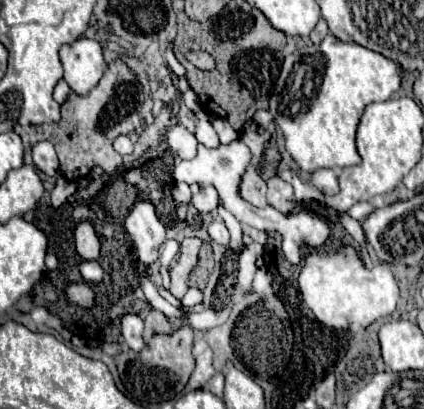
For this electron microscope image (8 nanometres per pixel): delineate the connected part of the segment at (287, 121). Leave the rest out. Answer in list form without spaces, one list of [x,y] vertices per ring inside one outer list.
[[[329,33],[321,45],[301,47],[285,57],[269,97],[269,113],[283,133],[285,149],[301,171],[343,169],[361,163],[355,133],[363,109],[373,101],[387,101],[399,87],[397,63],[357,43],[341,43]]]

